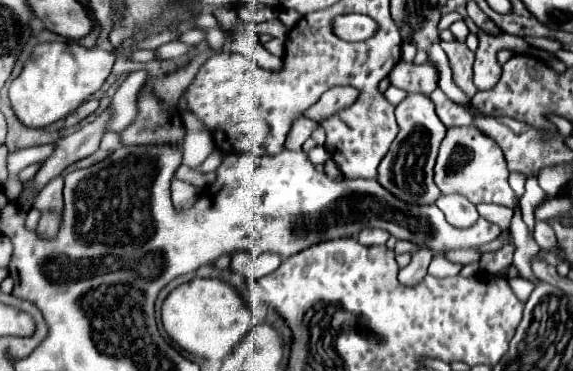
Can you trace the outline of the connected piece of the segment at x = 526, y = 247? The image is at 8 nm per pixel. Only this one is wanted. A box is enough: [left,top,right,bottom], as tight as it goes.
[510,208,540,284]

